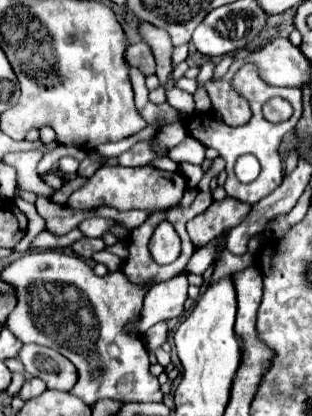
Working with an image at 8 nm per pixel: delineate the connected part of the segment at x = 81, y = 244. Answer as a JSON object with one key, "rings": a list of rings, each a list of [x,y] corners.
{"rings":[[[82,237],[82,239],[78,239],[76,243],[70,245],[70,249],[72,249],[78,257],[82,257],[82,259],[90,259],[92,253],[102,251],[104,247],[106,247],[106,245],[104,245],[102,239],[88,239],[88,237]]]}

